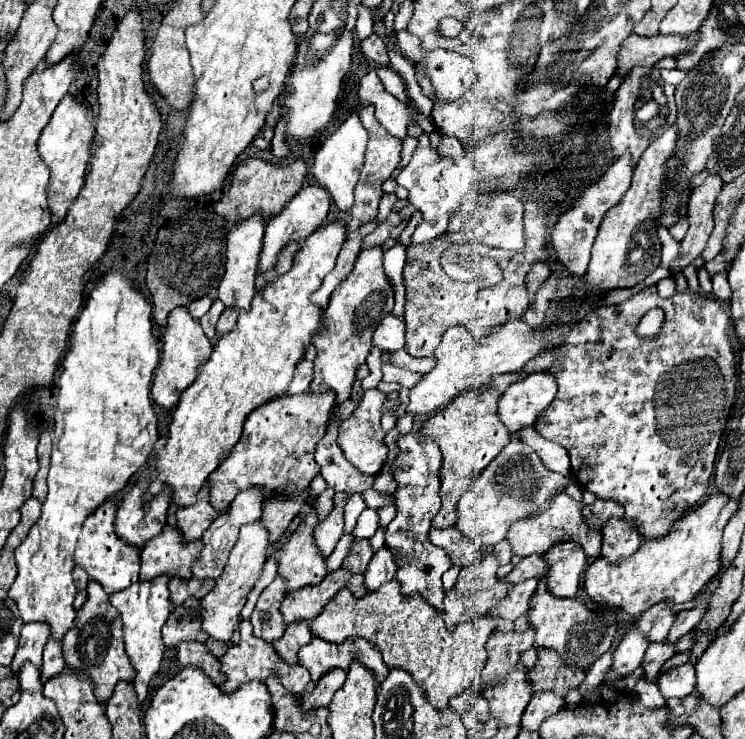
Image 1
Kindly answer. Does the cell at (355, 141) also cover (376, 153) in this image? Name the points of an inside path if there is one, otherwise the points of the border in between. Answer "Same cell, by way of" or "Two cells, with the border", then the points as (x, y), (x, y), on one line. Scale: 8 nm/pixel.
Two cells, with the border (349, 212), (354, 203), (354, 190), (363, 170), (364, 154), (368, 141), (368, 133), (361, 123), (357, 111)

